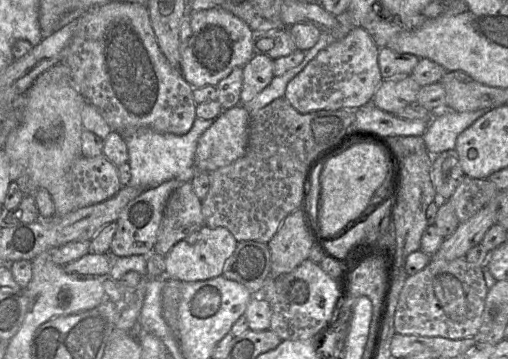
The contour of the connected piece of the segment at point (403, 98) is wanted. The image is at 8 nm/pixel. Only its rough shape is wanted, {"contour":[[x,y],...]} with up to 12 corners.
{"contour":[[411,76],[386,79],[371,104],[394,114],[416,103]]}

